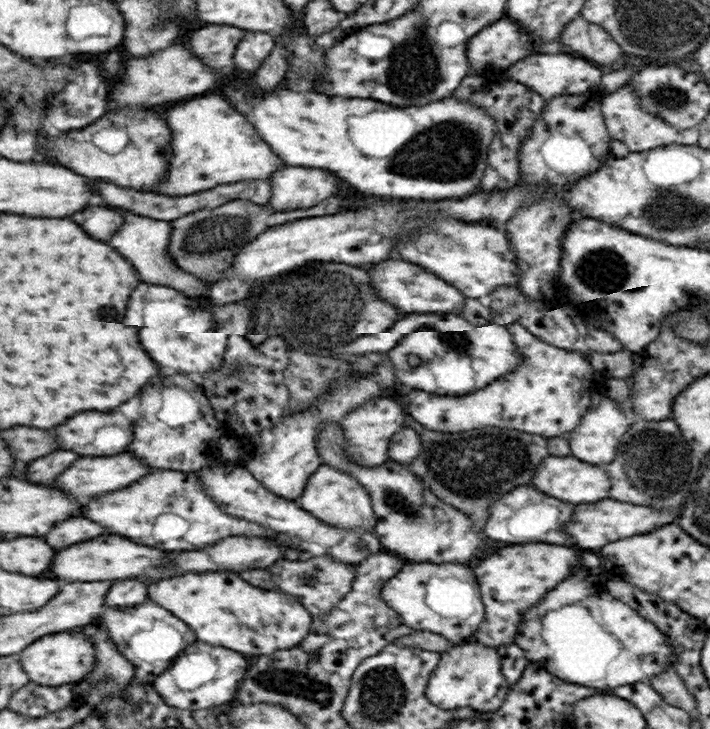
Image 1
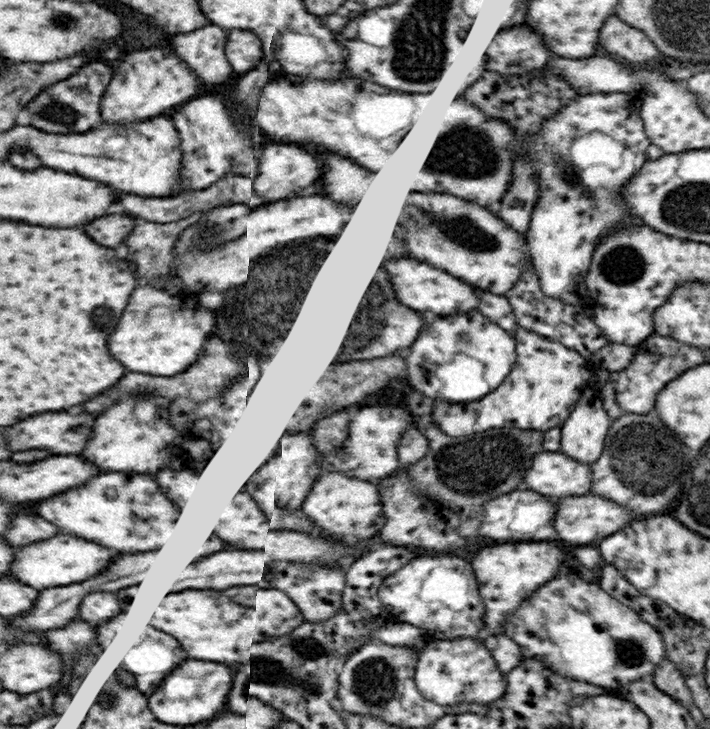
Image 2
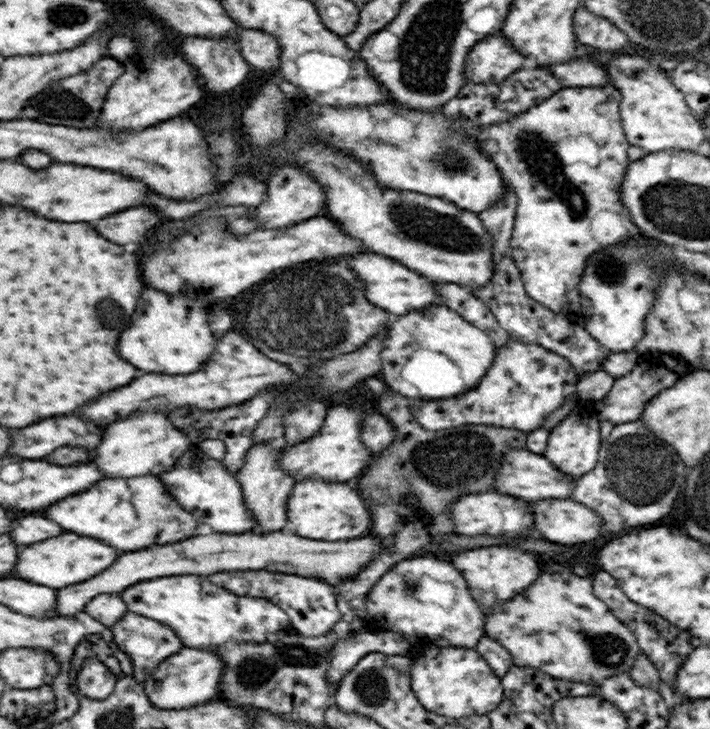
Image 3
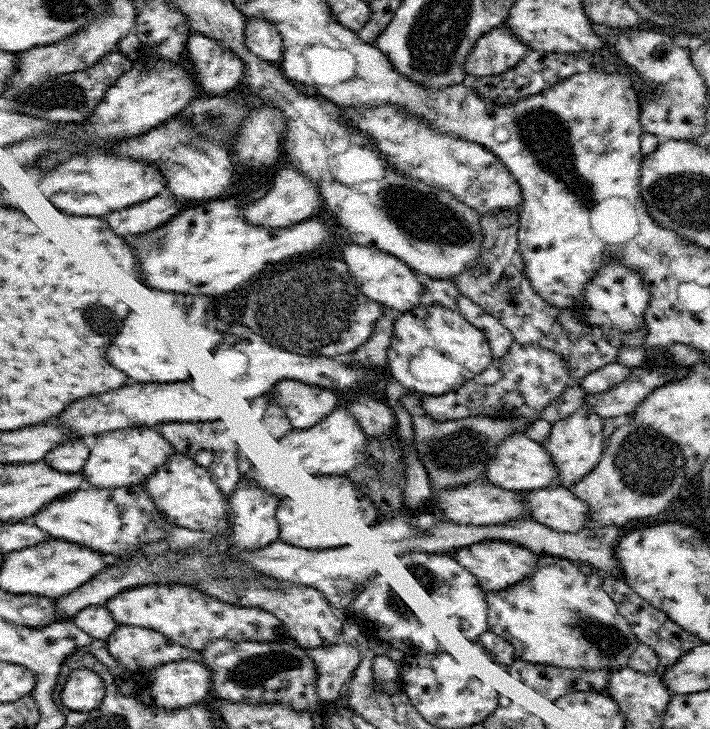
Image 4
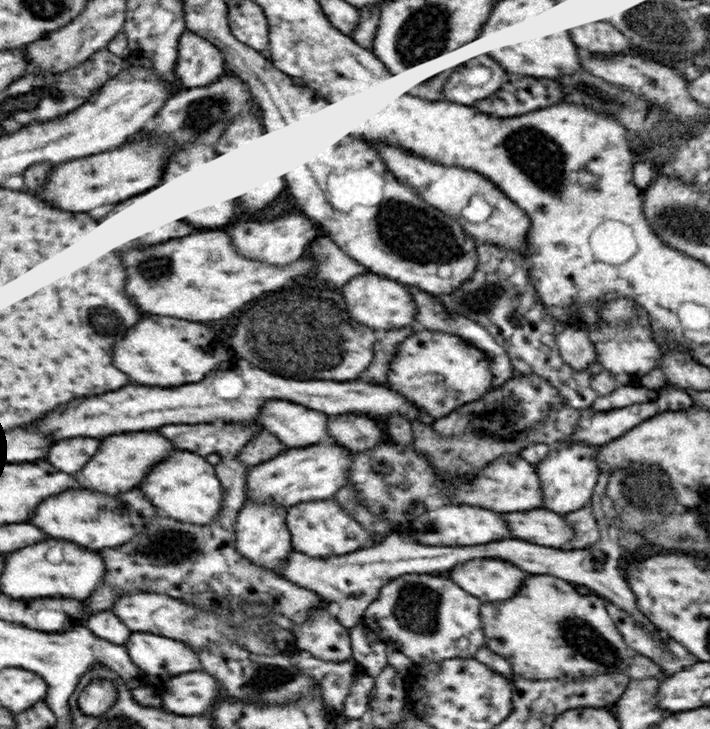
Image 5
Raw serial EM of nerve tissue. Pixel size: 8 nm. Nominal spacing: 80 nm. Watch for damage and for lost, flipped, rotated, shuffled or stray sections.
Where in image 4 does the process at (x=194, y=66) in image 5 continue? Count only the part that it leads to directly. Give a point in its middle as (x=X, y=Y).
(x=219, y=69)

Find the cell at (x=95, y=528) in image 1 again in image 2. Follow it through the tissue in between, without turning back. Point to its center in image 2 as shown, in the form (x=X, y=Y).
(x=27, y=528)

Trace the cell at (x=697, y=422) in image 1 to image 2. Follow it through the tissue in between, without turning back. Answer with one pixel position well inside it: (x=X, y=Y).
(x=695, y=406)

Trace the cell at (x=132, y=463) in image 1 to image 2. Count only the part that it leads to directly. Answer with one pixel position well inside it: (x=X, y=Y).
(x=19, y=484)

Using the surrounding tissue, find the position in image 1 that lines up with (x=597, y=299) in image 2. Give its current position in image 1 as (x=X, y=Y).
(x=601, y=304)

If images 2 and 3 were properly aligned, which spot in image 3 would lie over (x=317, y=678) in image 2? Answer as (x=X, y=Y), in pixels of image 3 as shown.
(x=314, y=687)

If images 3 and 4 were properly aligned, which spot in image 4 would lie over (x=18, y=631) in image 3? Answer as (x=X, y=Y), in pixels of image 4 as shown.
(x=8, y=642)

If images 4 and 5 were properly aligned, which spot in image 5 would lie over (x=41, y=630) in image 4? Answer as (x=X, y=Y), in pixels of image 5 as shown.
(x=58, y=634)

